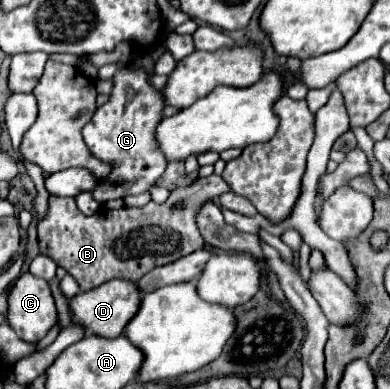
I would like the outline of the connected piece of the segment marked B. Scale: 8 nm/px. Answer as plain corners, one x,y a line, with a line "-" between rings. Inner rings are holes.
222,176
198,178
186,188
174,188
164,204
148,202
144,208
118,208
86,216
76,208
72,196
60,198
50,196
48,214
38,222
38,246
40,254
50,256
60,268
74,276
82,292
96,288
108,280
120,278
138,282
146,272
156,266
170,264
178,258
192,254
194,250
204,248
204,238
198,232
196,214
200,208
228,192
230,186
-
182,202
182,210
174,210
172,204

